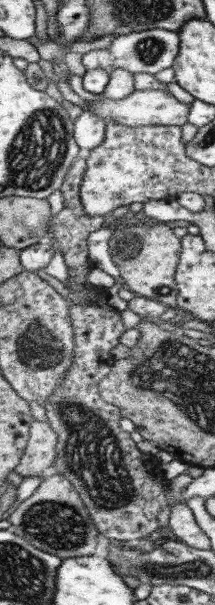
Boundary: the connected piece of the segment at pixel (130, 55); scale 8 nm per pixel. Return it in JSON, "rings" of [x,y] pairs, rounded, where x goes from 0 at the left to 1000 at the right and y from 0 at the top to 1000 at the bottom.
{"rings":[[[749,46],[665,50],[660,53],[600,53],[549,58],[507,76],[456,83],[419,83],[372,94],[395,116],[470,112],[512,122],[535,112],[572,112],[586,119],[633,122],[633,119],[679,119],[679,122],[726,122],[763,112],[791,112],[819,88],[828,86],[833,63],[823,55]]]}

